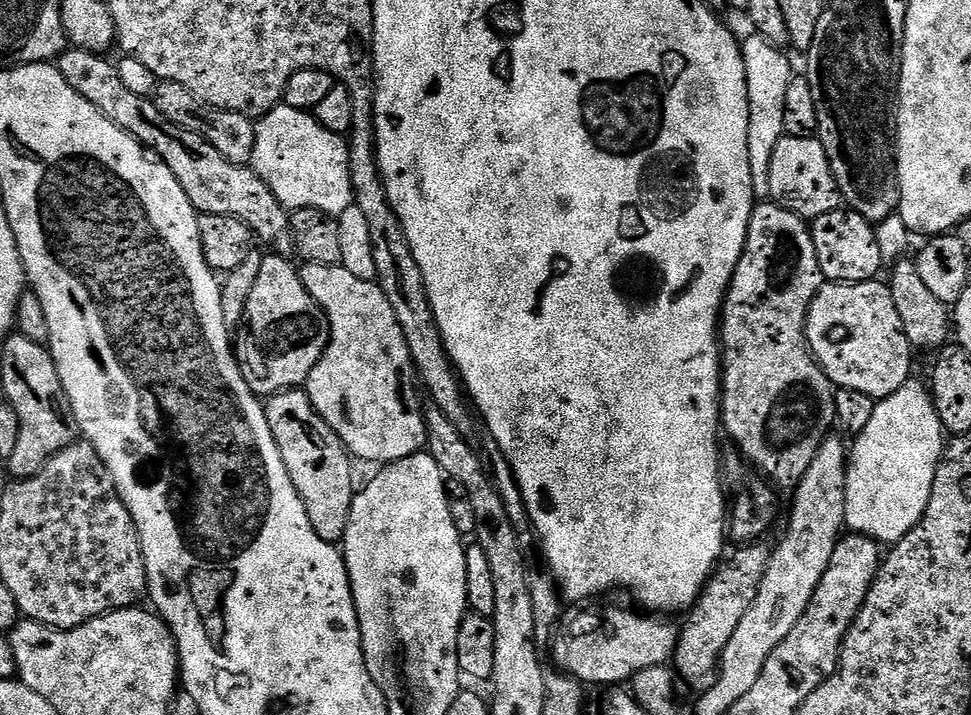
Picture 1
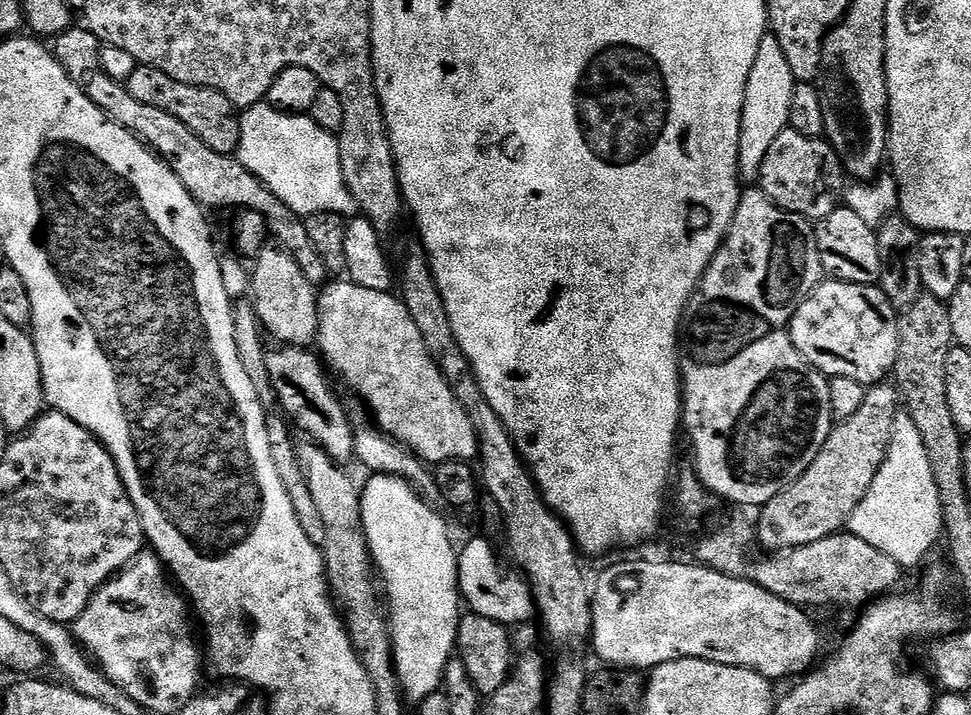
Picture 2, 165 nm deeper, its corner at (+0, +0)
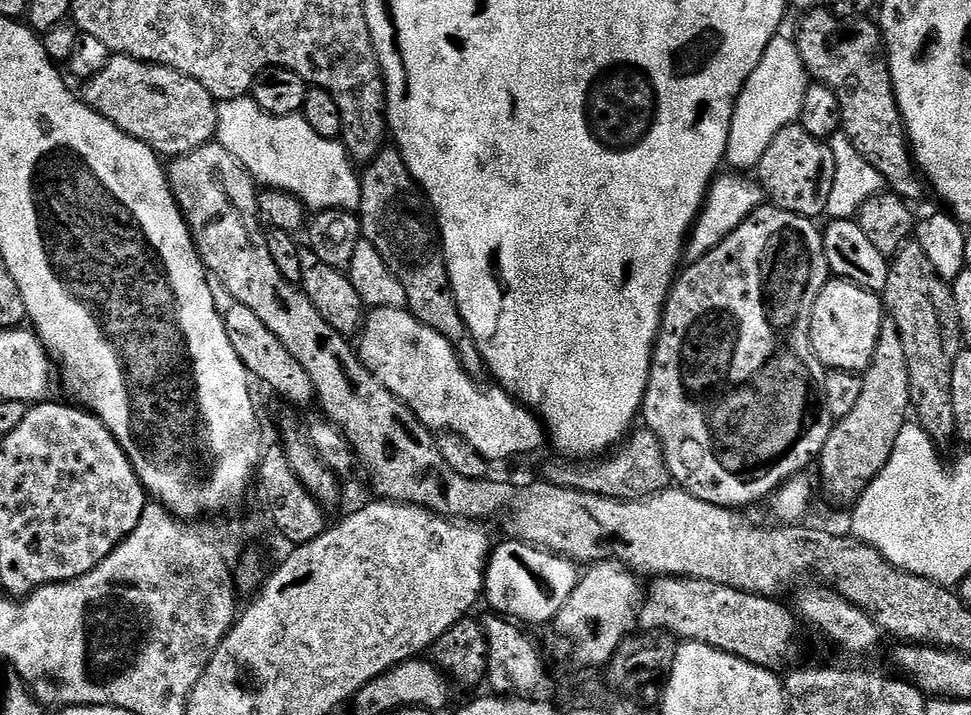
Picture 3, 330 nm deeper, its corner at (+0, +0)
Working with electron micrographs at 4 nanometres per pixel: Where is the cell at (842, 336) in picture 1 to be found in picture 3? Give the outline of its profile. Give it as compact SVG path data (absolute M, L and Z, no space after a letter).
M829 279L812 307L808 337L814 354L825 369L863 373L874 358L874 346L878 346L878 334L885 319L886 309L877 293L868 292L846 280Z

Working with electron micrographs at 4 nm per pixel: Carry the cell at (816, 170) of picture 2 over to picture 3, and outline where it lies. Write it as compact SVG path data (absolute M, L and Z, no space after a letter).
M798 122L786 126L786 130L778 130L774 142L770 142L766 154L762 154L758 169L758 183L775 207L809 218L825 215L834 176L835 160L830 144L814 138L814 134L806 134Z

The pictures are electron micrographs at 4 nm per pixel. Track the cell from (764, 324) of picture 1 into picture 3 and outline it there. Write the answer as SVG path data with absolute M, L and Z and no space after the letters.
M775 206L758 207L750 214L750 218L746 218L746 222L742 222L742 226L738 226L738 230L734 230L734 234L730 234L718 246L714 246L710 254L706 254L698 262L688 264L677 275L672 289L668 292L668 301L664 304L660 323L660 335L656 337L652 350L652 369L644 391L642 420L662 446L669 477L685 492L694 494L694 498L702 498L702 502L733 510L744 510L747 504L756 504L759 500L767 501L781 484L801 475L808 470L804 468L810 467L811 464L813 467L822 446L826 446L826 438L830 438L834 421L830 410L826 410L826 369L814 354L808 337L812 307L818 294L828 283L830 273L824 253L824 237L821 229L816 229L812 224L815 223L807 216L790 214Z

